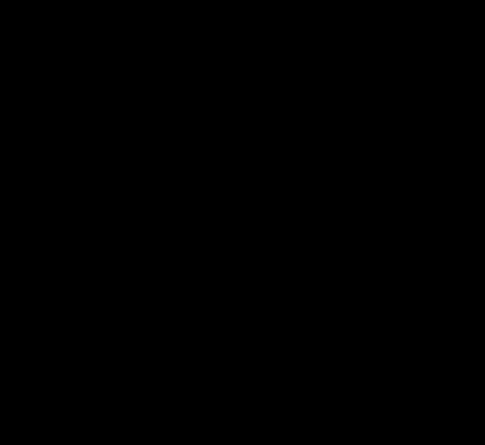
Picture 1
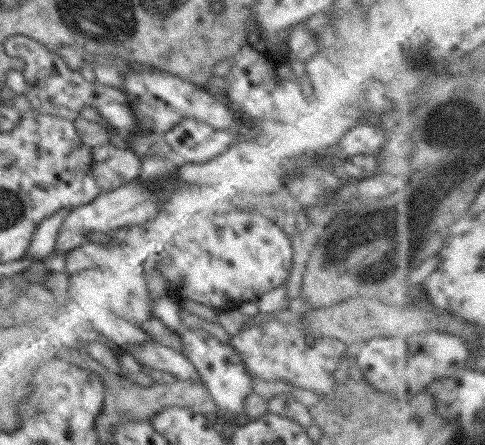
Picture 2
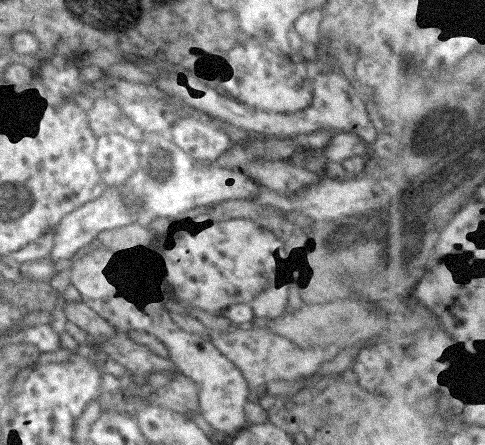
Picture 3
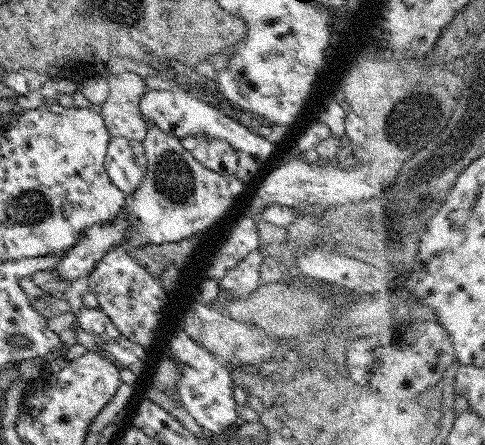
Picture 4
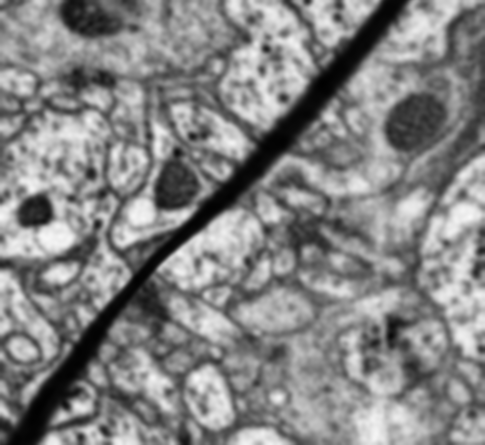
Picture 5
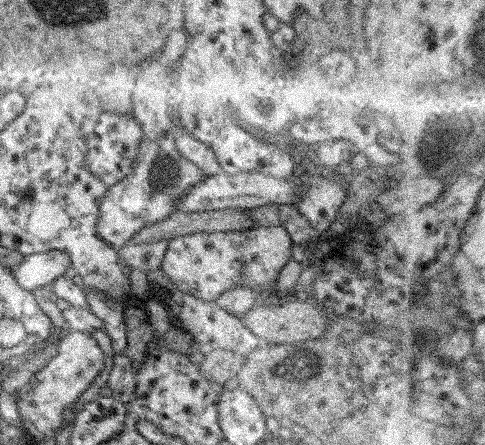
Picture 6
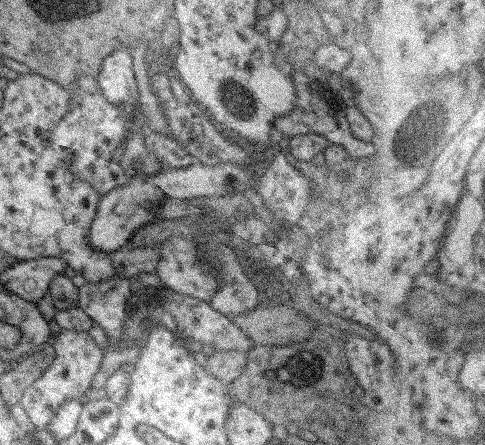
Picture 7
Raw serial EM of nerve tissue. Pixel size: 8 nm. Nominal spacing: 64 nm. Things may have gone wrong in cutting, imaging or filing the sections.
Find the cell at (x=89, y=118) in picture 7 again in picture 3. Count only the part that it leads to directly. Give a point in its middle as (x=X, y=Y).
(x=116, y=158)

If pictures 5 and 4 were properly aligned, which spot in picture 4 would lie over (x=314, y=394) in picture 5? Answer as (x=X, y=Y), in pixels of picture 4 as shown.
(x=315, y=397)

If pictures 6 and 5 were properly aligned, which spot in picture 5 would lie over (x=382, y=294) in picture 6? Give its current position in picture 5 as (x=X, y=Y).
(x=354, y=279)

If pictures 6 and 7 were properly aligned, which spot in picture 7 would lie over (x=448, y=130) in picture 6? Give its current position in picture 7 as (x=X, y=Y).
(x=423, y=124)

